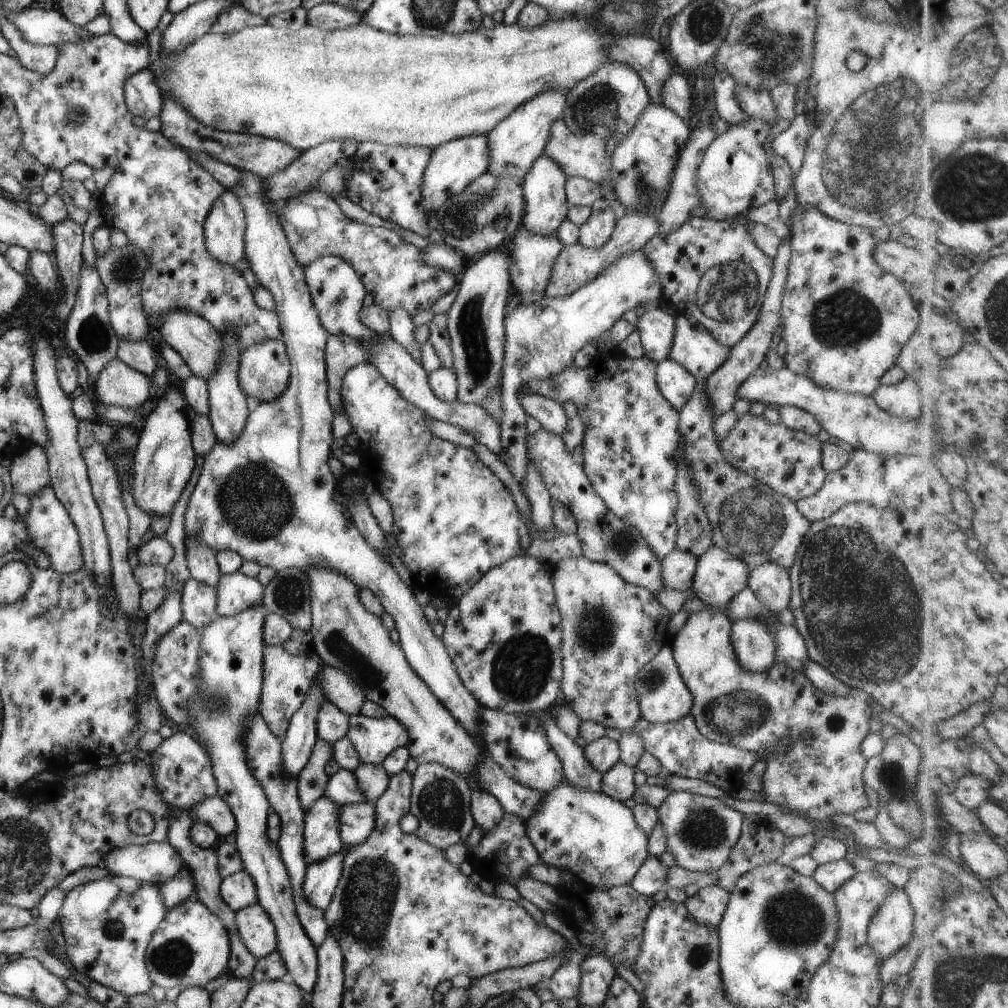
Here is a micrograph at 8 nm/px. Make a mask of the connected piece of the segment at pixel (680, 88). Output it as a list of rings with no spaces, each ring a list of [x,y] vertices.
[[[674,72],[663,82],[659,90],[661,104],[674,112],[681,120],[691,116],[691,93],[690,86],[685,77]]]

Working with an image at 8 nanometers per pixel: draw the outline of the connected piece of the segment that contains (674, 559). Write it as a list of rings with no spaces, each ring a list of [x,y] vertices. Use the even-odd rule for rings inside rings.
[[[673,548],[661,560],[661,580],[665,588],[687,592],[693,580],[693,572],[697,566],[697,557],[689,552],[681,552]]]

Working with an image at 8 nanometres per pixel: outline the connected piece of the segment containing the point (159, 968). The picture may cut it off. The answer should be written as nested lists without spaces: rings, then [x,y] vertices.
[[[183,900],[168,909],[161,918],[147,943],[144,959],[153,985],[164,990],[203,987],[209,980],[223,975],[229,960],[227,930],[201,902]]]

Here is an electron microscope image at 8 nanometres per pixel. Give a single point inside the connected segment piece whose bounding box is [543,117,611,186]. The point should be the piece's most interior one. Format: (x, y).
(583, 156)

